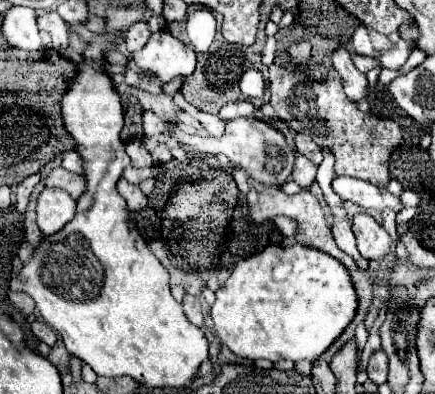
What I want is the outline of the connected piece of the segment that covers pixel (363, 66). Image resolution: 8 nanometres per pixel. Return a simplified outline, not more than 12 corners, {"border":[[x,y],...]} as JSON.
{"border":[[353,54],[353,64],[367,74],[371,68],[381,68],[377,60]]}

